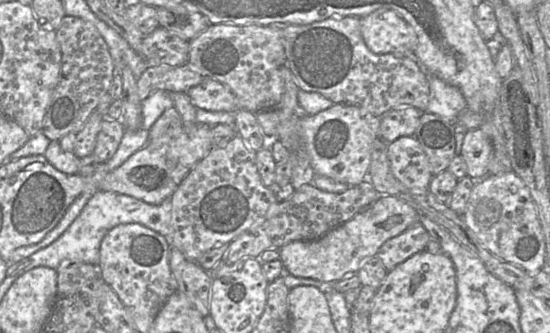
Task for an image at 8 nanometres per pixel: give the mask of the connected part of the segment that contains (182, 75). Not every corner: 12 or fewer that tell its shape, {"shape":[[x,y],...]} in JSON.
{"shape":[[188,63],[149,66],[141,101],[157,90],[187,91],[204,80]]}

